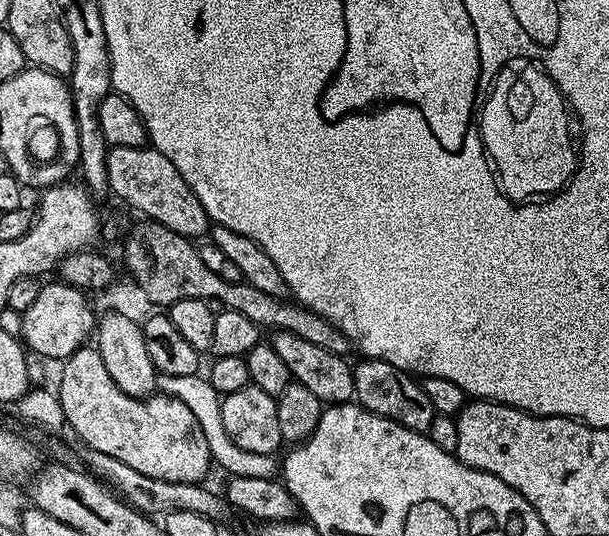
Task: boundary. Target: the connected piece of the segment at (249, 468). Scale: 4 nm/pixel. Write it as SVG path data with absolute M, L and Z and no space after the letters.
M161 373L157 377L157 389L158 392L165 393L169 397L181 399L181 403L185 403L185 407L189 407L193 419L197 419L197 427L201 427L201 435L205 435L205 443L211 452L211 460L218 468L220 465L221 468L228 469L228 474L237 477L244 477L245 475L253 475L254 477L276 476L277 461L275 461L274 456L257 455L257 451L245 451L242 447L237 447L237 443L233 443L233 439L229 439L219 414L221 395L211 386L206 376L165 375Z

